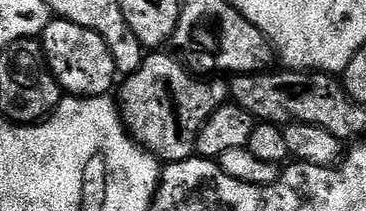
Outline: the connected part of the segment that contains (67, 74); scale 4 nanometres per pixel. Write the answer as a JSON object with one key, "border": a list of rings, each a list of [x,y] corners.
{"border":[[[51,20],[50,26],[41,35],[42,49],[50,64],[50,70],[67,94],[75,97],[104,97],[119,76],[108,43],[96,31],[88,31],[71,21]]]}

